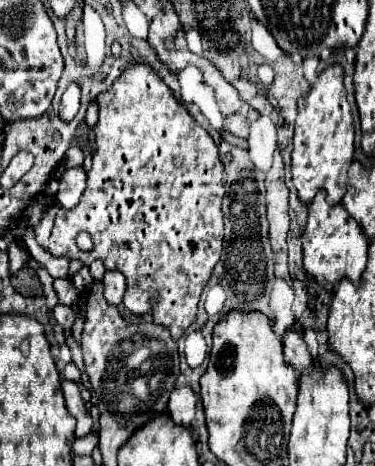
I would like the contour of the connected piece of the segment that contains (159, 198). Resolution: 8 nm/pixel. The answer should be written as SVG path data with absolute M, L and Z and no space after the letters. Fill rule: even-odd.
M130 63L124 73L112 83L112 87L104 93L98 95L98 107L100 107L100 117L98 123L94 127L94 135L96 135L96 153L92 157L92 167L88 171L88 183L86 183L86 191L80 197L80 203L72 209L64 209L60 207L54 219L54 229L50 235L50 247L48 251L54 257L66 257L66 259L80 259L82 263L90 265L94 259L102 259L106 269L118 269L120 273L124 273L126 277L126 293L124 293L124 305L126 309L130 309L132 313L150 313L152 311L152 321L158 325L164 325L172 339L180 339L184 335L184 331L194 323L196 319L196 309L198 309L198 301L202 295L204 285L208 283L214 265L220 259L220 251L222 251L222 197L224 197L224 165L218 159L218 149L214 139L206 133L206 129L202 129L194 117L190 117L190 113L186 111L184 105L180 105L176 101L176 97L170 93L170 89L166 89L166 83L162 79L158 79L158 73L154 73L154 69L150 69L148 65L142 63ZM86 231L92 237L94 249L92 251L82 251L76 245L76 237ZM158 297L158 301L154 303L152 299Z

